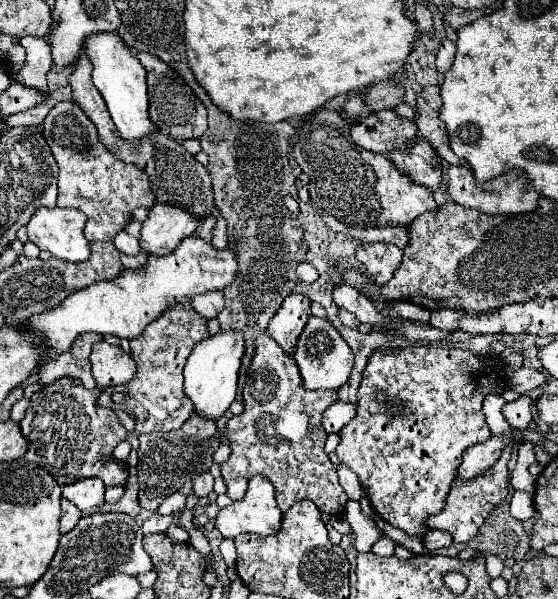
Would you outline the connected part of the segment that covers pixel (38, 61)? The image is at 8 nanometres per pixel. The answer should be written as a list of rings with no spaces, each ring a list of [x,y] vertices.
[[[24,36],[20,38],[20,44],[26,48],[26,62],[22,72],[18,72],[20,84],[28,88],[38,88],[38,90],[48,90],[46,82],[46,72],[50,70],[52,56],[48,50],[48,38],[32,38]]]

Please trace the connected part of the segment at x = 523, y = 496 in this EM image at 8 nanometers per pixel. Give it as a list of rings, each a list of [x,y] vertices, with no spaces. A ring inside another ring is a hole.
[[[516,490],[512,500],[510,500],[510,512],[512,517],[516,520],[525,521],[528,518],[532,518],[532,510],[534,508],[534,500],[528,492],[522,492],[522,490]]]

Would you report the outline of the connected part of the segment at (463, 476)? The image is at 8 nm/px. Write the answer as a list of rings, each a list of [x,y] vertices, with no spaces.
[[[492,436],[486,442],[468,448],[462,456],[462,464],[460,464],[460,470],[458,470],[458,480],[468,482],[468,480],[484,474],[488,468],[492,468],[492,464],[498,462],[498,458],[502,454],[502,448],[508,440],[510,438],[506,438],[506,436],[504,438]]]

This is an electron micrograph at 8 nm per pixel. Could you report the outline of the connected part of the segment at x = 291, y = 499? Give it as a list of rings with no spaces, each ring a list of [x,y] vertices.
[[[262,334],[256,340],[256,354],[252,358],[252,366],[248,368],[248,378],[246,378],[242,396],[244,396],[244,412],[240,416],[232,416],[226,424],[226,436],[232,448],[230,458],[220,466],[222,478],[228,488],[226,494],[232,500],[244,498],[250,478],[256,474],[262,474],[276,488],[276,500],[282,512],[286,512],[294,502],[300,502],[304,498],[312,500],[322,512],[338,514],[340,510],[344,510],[348,496],[344,494],[338,482],[336,468],[332,466],[328,454],[324,452],[326,432],[322,426],[322,412],[332,402],[338,400],[336,392],[334,390],[306,390],[302,386],[302,378],[300,378],[296,362],[288,354],[284,354],[284,350],[280,350],[280,346],[276,346],[276,342],[268,334]]]

